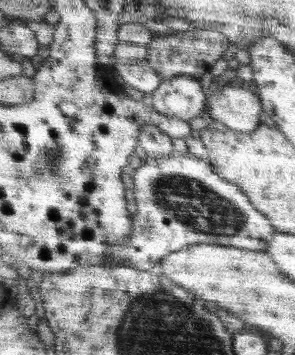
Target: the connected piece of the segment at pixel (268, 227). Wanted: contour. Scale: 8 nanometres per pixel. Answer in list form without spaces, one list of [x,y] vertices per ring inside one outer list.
[[[176,150],[166,157],[149,157],[133,176],[138,212],[132,238],[116,246],[110,256],[114,267],[130,265],[158,271],[169,254],[196,244],[234,246],[268,251],[279,230],[264,211],[258,210],[248,192],[219,174],[208,160]]]

